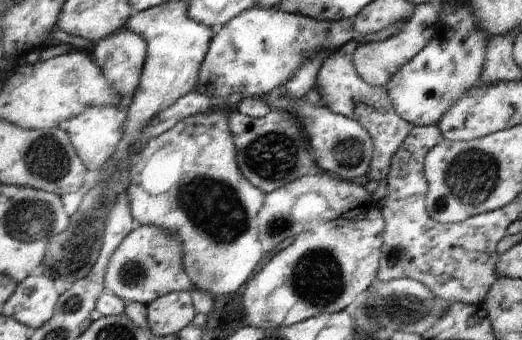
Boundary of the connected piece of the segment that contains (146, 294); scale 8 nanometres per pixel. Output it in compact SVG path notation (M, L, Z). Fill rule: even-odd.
M141 225L114 250L104 276L104 289L125 302L144 305L173 291L193 291L195 287L184 269L183 242L162 228Z

